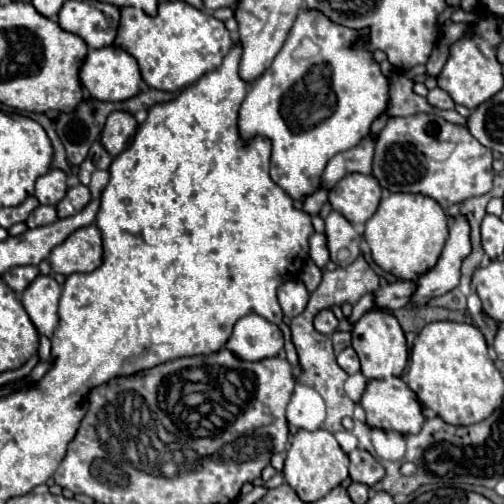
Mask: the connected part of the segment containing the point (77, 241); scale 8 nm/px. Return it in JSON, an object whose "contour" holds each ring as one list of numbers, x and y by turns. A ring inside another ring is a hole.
{"contour":[[86,225,76,229,64,243,56,245,48,257,54,273,90,273,102,263,102,239,98,227]]}

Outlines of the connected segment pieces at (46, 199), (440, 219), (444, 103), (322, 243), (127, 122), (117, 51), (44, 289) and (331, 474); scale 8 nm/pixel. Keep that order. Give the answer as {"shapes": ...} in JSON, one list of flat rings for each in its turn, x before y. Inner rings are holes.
{"shapes":[[[50,169,36,181,36,199,42,205,58,205,66,195,66,173,60,169]],[[390,193,382,197,376,213,366,221,364,239,372,249,372,259,384,271,404,281,416,281,432,269,448,239,448,217,444,209,426,195]],[[436,87,436,89,432,89,428,93,428,103,434,105,434,107,438,107,438,109,452,109,456,105,452,101,452,97,444,89,440,89,440,87]],[[314,233,310,237,310,259,320,267,324,269,326,263,328,263,328,247,326,247,326,237,322,233]],[[126,111,110,113,106,119,106,125,102,129,102,139,100,139,102,147,112,157,116,157,118,153,122,153,132,143,136,129,138,129,138,123,130,113,126,113]],[[114,45,88,51,84,65,80,67,78,79,80,79,82,87,98,101,126,101,126,99,138,95,140,83,142,83,136,59,130,53,124,53,124,49,114,47]],[[40,275,20,295,22,305,40,335,52,337,54,329,58,327,60,293,60,285,54,281,54,277]],[[326,429,316,431,298,431,290,443,286,453,282,475,286,483,298,493,298,497,306,503,318,501,320,497,328,495,334,487,338,487,348,477,348,455,340,449,334,435]]]}

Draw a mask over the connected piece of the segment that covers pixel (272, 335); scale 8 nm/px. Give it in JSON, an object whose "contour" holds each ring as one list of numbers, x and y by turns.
{"contour":[[246,315,236,321,224,347,242,361,262,361,280,353,284,347,284,335,278,325,266,321,264,317]]}

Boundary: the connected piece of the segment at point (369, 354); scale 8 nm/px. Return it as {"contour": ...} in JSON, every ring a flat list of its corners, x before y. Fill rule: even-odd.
{"contour":[[368,311,362,315,362,319,352,329,352,347,360,357,362,373,366,379,386,379,386,377,400,377,406,361,408,361,408,349,406,349,406,337,402,327,398,325,396,317,388,313,376,313]]}

